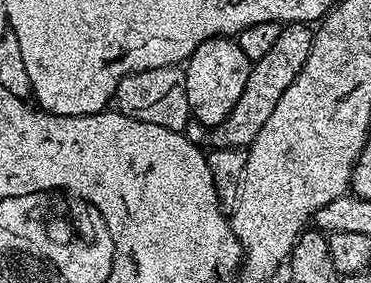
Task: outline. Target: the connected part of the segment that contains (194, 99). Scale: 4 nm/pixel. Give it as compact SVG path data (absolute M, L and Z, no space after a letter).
M234 37L210 38L202 42L185 63L185 92L189 96L192 119L204 128L224 122L241 92L245 92L245 80L249 80L252 65Z

